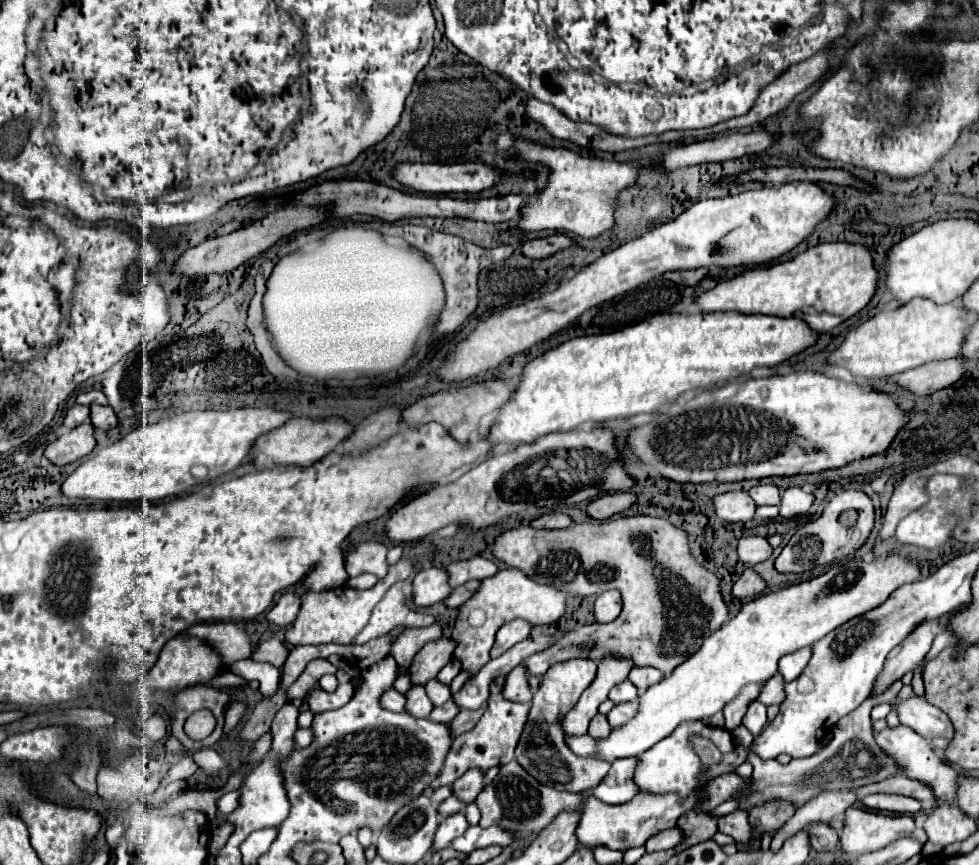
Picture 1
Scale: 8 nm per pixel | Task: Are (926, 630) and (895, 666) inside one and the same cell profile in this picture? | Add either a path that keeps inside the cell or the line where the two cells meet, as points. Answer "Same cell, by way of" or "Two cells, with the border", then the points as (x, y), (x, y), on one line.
Same cell, by way of (915, 650)

